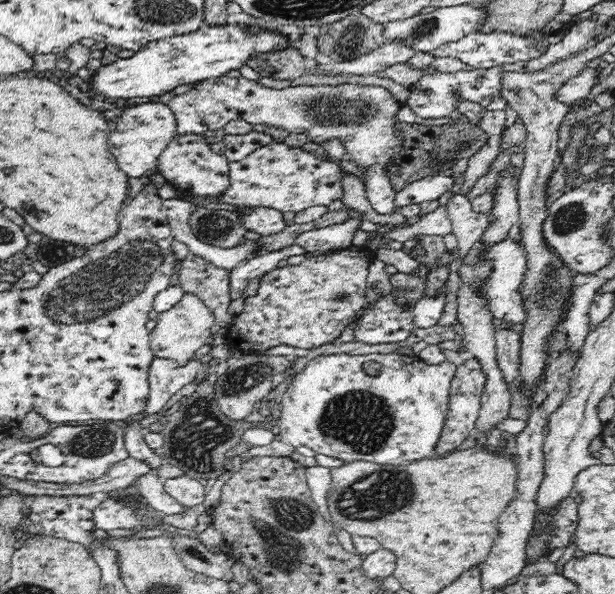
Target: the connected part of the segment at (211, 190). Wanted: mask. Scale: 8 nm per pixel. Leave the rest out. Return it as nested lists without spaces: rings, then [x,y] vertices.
[[[178,134],[171,138],[159,156],[157,170],[170,185],[187,190],[194,196],[218,200],[229,185],[229,161],[225,155],[216,154],[202,134]]]

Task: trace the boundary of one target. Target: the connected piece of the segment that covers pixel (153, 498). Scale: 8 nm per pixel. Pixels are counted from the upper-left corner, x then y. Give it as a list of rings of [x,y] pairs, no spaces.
[[[154,472],[142,474],[140,478],[136,478],[134,484],[143,496],[144,502],[164,515],[182,514],[189,510],[188,507],[178,504],[176,499],[166,492],[163,480],[158,478]]]

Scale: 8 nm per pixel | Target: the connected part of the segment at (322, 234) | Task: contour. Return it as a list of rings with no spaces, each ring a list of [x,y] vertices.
[[[346,219],[340,224],[304,232],[297,236],[294,244],[302,247],[305,252],[346,249],[351,246],[352,237],[361,222],[360,219]]]

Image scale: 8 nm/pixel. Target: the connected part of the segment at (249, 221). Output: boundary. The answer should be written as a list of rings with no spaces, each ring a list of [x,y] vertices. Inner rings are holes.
[[[256,206],[256,208],[247,208],[242,213],[236,213],[246,230],[253,230],[260,236],[276,234],[287,227],[282,212],[275,208]]]

